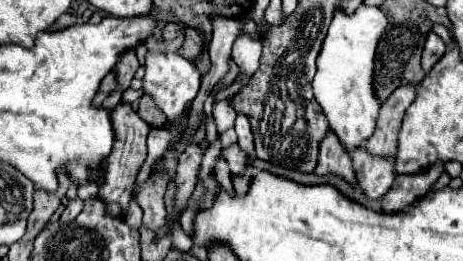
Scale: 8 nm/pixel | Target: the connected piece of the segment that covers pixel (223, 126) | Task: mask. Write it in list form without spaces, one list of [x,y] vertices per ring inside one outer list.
[[[225,99],[225,101],[217,101],[217,103],[213,103],[213,117],[215,117],[217,133],[221,135],[221,133],[225,133],[227,129],[233,127],[237,113],[235,113],[231,101]]]

